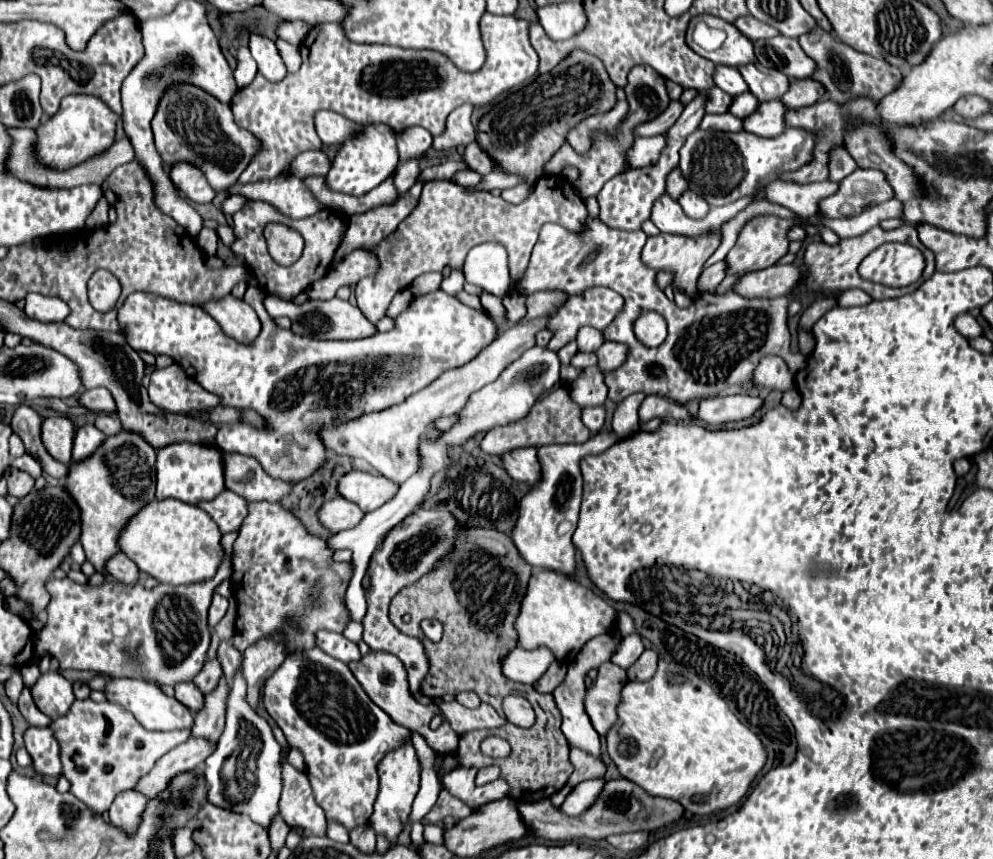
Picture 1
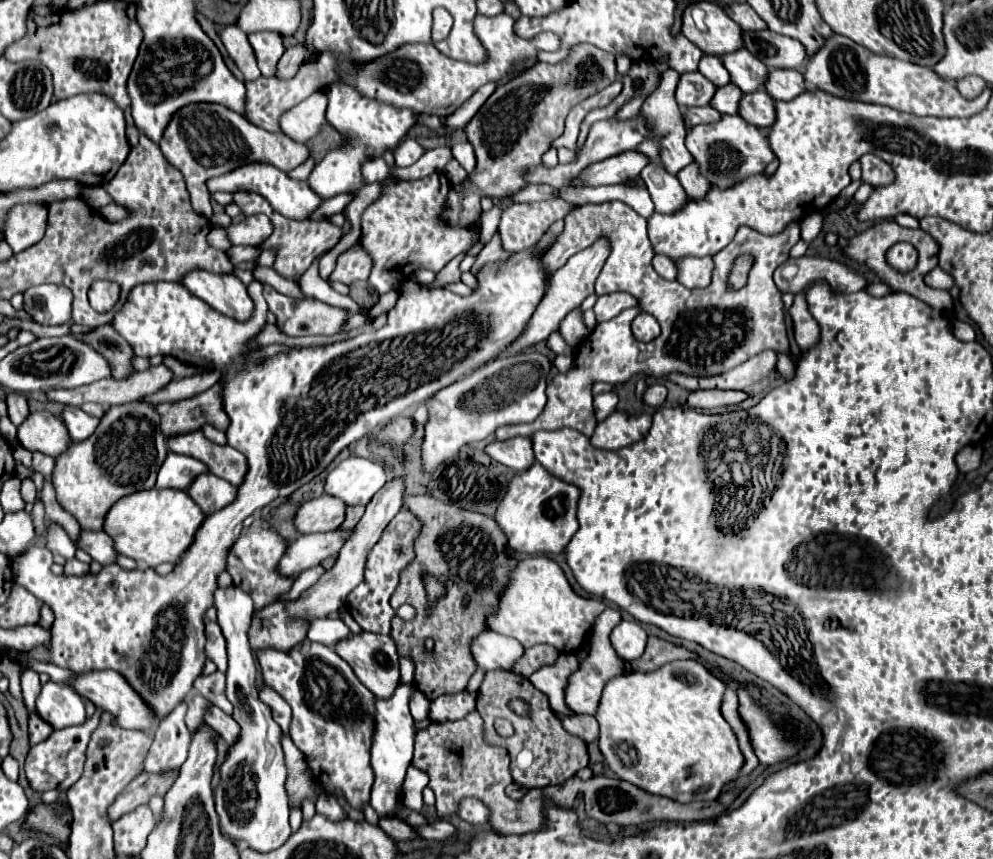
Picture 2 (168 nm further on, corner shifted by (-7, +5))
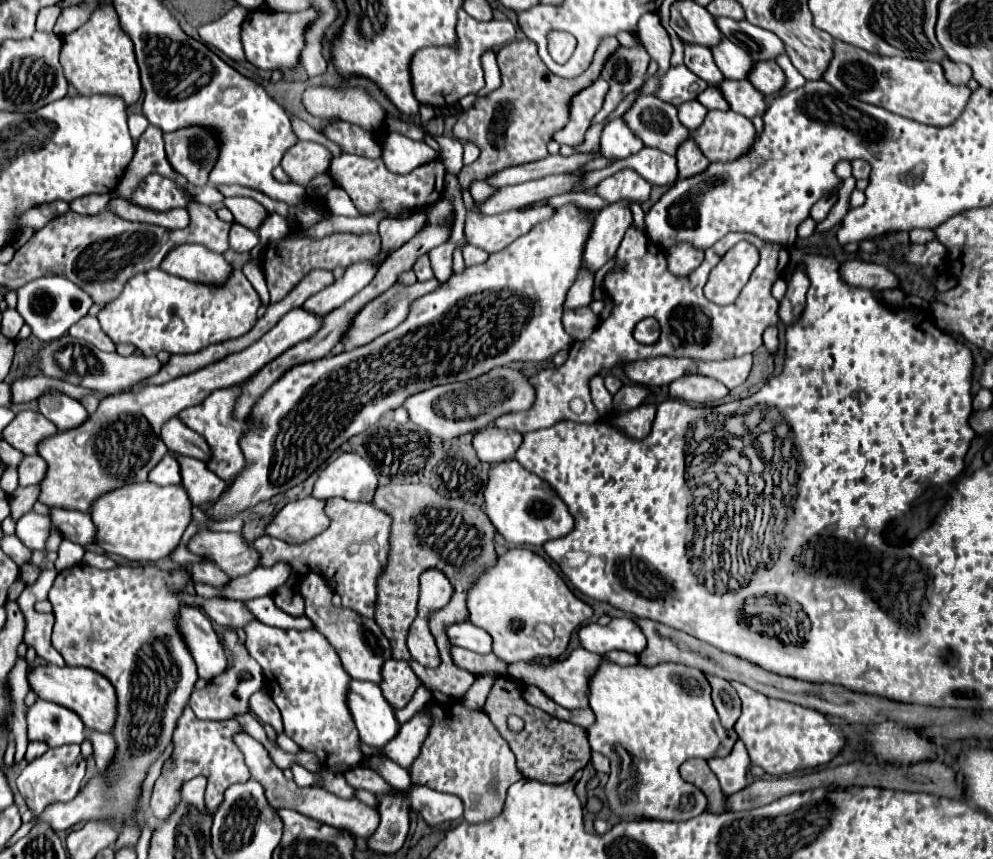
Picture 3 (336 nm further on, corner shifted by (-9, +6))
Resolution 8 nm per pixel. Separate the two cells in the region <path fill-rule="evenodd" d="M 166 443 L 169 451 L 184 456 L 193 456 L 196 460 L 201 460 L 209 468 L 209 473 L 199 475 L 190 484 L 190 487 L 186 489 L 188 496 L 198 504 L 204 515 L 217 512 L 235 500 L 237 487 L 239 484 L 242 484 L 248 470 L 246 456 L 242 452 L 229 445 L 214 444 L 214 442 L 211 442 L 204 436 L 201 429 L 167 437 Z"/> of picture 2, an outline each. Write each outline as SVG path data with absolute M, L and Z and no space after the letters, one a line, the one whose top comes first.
M202 430L167 437L169 451L193 456L209 468L209 473L235 484L242 484L248 470L246 456L229 445L214 444L204 436Z
M212 473L199 475L186 492L204 515L212 514L225 508L236 498L237 486Z

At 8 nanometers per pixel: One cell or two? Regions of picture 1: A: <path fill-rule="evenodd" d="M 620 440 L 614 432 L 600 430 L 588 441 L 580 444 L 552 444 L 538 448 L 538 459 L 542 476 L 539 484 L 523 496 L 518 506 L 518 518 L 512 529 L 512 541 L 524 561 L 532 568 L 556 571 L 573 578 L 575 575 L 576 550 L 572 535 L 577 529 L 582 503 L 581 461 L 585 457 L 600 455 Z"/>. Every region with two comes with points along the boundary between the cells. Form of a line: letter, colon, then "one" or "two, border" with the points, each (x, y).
A: one

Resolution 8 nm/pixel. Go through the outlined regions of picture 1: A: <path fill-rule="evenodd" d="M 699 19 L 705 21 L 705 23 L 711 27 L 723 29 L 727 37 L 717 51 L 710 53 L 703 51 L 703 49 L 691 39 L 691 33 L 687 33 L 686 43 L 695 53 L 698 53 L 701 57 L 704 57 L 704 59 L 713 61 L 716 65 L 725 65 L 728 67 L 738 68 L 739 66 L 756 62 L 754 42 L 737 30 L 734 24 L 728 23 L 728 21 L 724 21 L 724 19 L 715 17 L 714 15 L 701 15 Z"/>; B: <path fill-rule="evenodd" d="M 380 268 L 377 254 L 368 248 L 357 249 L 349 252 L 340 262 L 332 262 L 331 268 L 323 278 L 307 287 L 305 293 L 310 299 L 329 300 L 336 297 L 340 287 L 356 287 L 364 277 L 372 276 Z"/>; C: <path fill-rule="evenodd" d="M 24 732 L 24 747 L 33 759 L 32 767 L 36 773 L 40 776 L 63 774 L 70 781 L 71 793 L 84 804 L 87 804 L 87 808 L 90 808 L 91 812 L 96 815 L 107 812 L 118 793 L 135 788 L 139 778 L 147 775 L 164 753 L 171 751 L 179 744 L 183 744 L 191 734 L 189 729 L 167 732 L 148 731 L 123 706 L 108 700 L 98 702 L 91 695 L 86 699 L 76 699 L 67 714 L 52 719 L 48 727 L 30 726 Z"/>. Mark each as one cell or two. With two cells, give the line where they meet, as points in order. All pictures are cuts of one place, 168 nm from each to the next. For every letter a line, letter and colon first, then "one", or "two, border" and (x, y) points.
A: one
B: one
C: two, border (47, 727), (52, 732), (58, 745), (62, 773)

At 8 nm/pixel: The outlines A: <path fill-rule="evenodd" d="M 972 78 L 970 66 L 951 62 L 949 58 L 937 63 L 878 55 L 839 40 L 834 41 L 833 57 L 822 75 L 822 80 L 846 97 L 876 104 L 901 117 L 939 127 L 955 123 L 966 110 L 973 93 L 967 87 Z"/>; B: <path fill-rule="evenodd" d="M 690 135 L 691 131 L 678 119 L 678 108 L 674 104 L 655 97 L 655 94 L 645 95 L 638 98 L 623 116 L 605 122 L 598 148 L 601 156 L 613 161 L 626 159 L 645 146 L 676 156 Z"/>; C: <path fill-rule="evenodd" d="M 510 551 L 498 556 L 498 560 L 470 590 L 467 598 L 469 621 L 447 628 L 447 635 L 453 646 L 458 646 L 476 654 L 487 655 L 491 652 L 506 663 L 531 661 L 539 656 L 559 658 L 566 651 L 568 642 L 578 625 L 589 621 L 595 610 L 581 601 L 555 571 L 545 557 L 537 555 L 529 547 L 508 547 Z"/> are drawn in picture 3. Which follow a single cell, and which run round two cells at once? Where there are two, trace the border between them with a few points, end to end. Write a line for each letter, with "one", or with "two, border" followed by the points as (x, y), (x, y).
A: two, border (941, 63), (944, 75), (953, 84), (966, 86)
B: two, border (623, 115), (627, 127), (644, 146)
C: two, border (469, 619), (488, 633), (492, 640), (493, 651)

